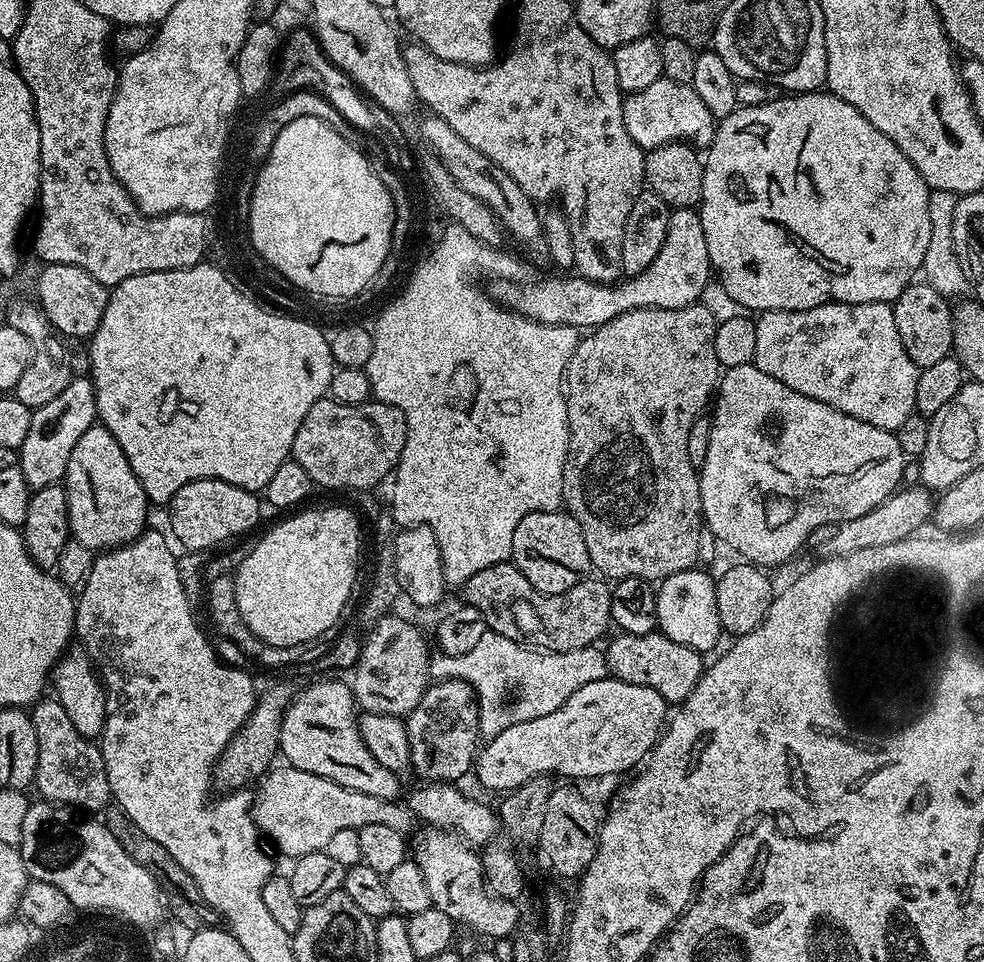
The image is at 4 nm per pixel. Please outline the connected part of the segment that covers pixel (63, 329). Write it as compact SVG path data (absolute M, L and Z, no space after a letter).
M44 264L41 269L34 296L49 324L61 337L93 336L98 330L98 322L102 322L102 314L106 314L109 289L102 282L98 282L98 278L78 266Z

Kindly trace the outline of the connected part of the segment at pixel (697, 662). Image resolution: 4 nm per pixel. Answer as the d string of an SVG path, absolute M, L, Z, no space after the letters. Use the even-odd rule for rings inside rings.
M657 630L650 634L630 634L620 632L606 647L608 670L615 679L630 682L634 686L650 686L662 694L669 705L679 706L691 694L694 686L698 686L704 675L706 660L690 646L682 646L682 642L674 642Z

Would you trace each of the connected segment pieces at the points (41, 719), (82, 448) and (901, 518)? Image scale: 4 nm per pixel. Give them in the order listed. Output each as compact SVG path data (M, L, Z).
M54 698L37 700L31 705L30 715L34 722L34 730L38 734L38 770L35 791L40 791L39 795L51 803L67 806L73 810L83 810L88 814L96 814L99 808L107 809L112 800L112 791L110 782L106 778L106 762L102 762L99 743L95 739L78 734L66 710L62 710L62 706Z
M97 422L92 425L70 454L70 462L66 462L66 474L62 481L68 499L68 531L71 539L76 540L84 548L96 548L95 550L107 550L119 548L121 544L129 544L131 540L137 540L140 533L145 531L148 520L148 508L150 501L148 495L142 490L142 482L130 470L130 462L126 462L126 454L122 454L122 446L114 439L114 434L106 430L104 425Z
M904 486L892 493L886 502L882 502L870 514L862 518L850 518L840 525L838 534L830 538L822 549L825 557L854 554L856 550L866 550L874 546L890 546L890 542L909 539L921 531L924 523L934 516L934 496L923 486Z

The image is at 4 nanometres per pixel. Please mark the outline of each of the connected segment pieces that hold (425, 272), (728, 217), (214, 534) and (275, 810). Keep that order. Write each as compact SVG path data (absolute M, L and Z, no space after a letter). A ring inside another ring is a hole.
M448 222L445 226L444 233L437 239L432 248L432 253L417 266L412 272L412 277L408 280L408 285L404 288L404 293L397 300L392 300L380 312L380 317L376 320L376 328L371 329L372 341L374 342L374 350L370 353L370 362L366 369L370 378L370 386L372 387L372 395L375 399L380 400L383 404L394 406L398 410L402 410L402 414L406 418L406 446L402 450L400 460L396 464L394 473L394 481L396 485L392 488L392 505L390 511L397 525L411 526L414 524L424 524L430 530L434 530L434 538L438 538L438 546L442 554L442 562L444 563L444 579L449 585L463 586L474 574L478 574L478 570L486 570L495 564L503 564L511 557L512 543L514 542L514 530L518 526L518 522L522 522L522 518L526 518L526 514L531 512L555 512L561 507L564 499L564 491L562 490L562 474L564 473L564 463L566 462L566 454L568 453L568 398L566 395L566 385L564 383L564 371L570 362L570 358L574 354L576 347L580 345L582 339L581 329L571 328L565 324L543 324L537 320L531 320L525 316L519 316L516 312L505 310L487 291L484 292L471 280L468 275L471 272L476 272L484 264L484 252L486 253L485 245L474 238L474 234L470 234L470 230L466 230L466 226L458 226L457 224Z
M813 90L799 94L784 94L774 102L762 106L737 106L735 110L719 121L712 143L706 149L702 198L698 211L702 218L702 230L706 230L706 250L710 250L718 282L749 313L777 312L778 310L810 310L823 304L886 304L894 302L917 279L922 269L922 258L926 258L926 246L930 243L929 186L914 170L910 158L882 134L850 102L833 96L827 90Z
M195 480L178 494L167 505L168 520L172 523L171 535L176 535L177 545L185 544L185 549L193 552L203 552L224 544L227 540L244 538L248 531L260 520L260 504L262 500L255 492L247 492L244 488L234 486L221 480Z
M291 766L283 767L273 767L259 781L260 793L255 793L253 805L256 827L267 839L268 836L272 839L271 847L276 847L282 855L295 858L325 851L338 830L374 826L374 822L405 834L411 833L414 817L407 803L374 798L374 794L350 790L338 782L330 782L330 778Z

